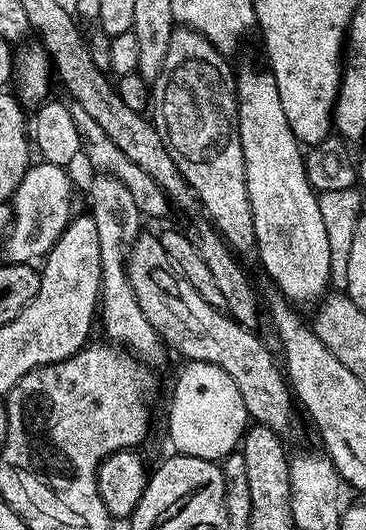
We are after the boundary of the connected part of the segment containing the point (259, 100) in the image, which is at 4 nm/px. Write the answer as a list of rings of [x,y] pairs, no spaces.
[[[244,68],[235,73],[240,131],[238,138],[242,142],[246,190],[254,218],[255,255],[260,256],[260,262],[268,274],[267,279],[275,284],[286,299],[296,306],[308,303],[311,305],[319,301],[330,288],[329,239],[326,238],[326,227],[319,210],[318,192],[312,188],[307,178],[305,153],[302,151],[298,133],[290,130],[290,122],[286,122],[286,110],[282,110],[282,98],[278,98],[278,86],[271,71],[261,68]]]

